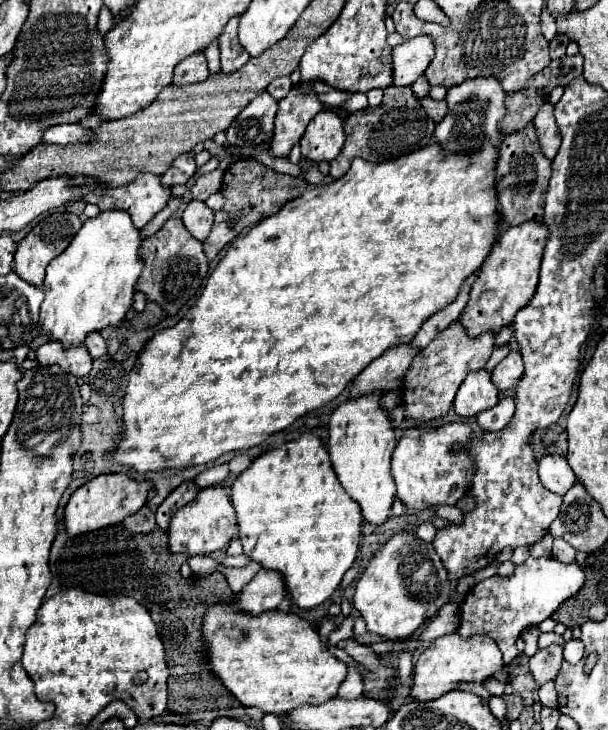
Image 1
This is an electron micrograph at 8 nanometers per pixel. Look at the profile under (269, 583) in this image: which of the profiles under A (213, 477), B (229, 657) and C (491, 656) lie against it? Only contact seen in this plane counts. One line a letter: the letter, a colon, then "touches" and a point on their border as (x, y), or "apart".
A: apart
B: touches (251, 613)
C: apart

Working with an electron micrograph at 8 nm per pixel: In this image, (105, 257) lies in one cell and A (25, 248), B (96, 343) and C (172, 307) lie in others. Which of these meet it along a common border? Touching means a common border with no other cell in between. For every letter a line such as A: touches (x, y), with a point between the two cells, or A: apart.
A: touches (59, 254)
B: touches (88, 335)
C: touches (143, 267)

